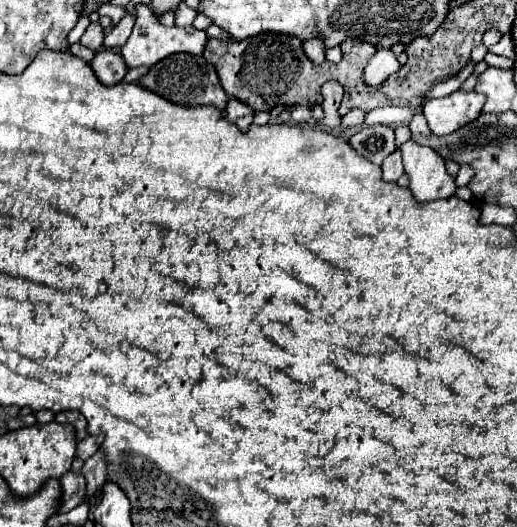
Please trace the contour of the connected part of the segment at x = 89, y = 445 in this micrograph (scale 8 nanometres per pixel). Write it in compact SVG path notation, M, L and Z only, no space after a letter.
M88 435L86 439L82 439L80 443L78 443L78 457L84 461L84 459L88 459L88 457L92 457L96 451L98 451L98 447L102 445L102 435Z

